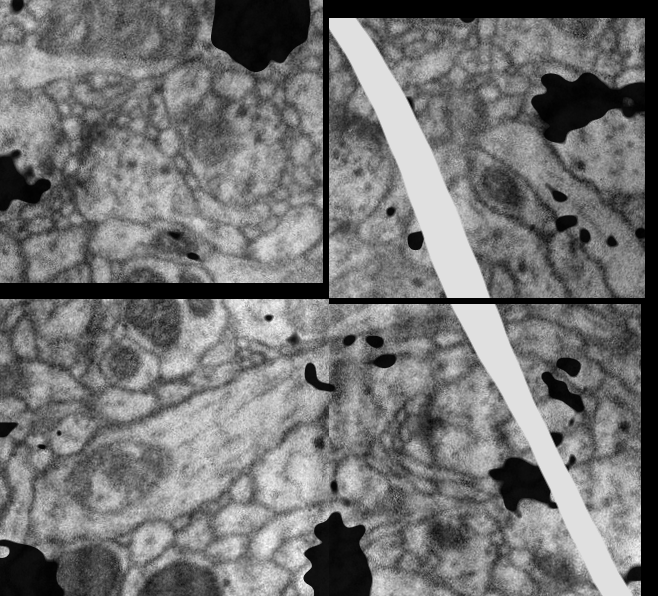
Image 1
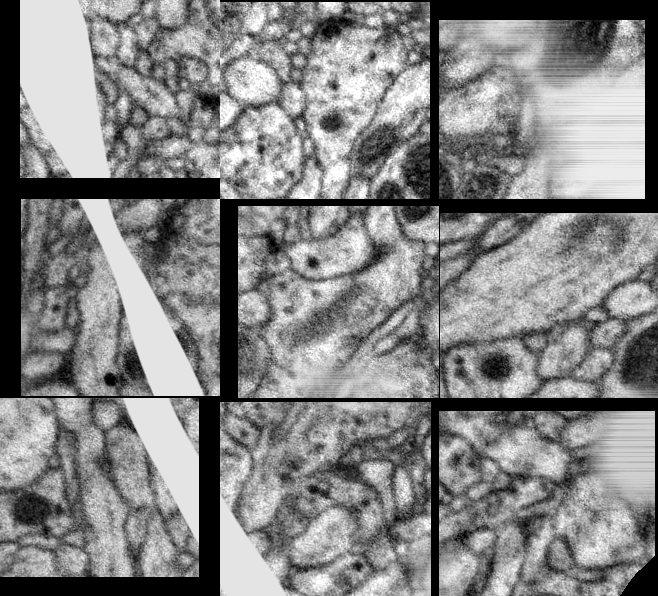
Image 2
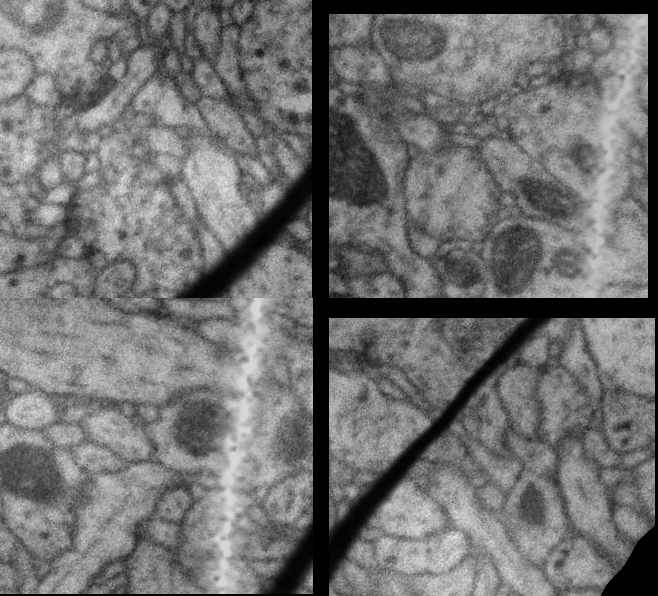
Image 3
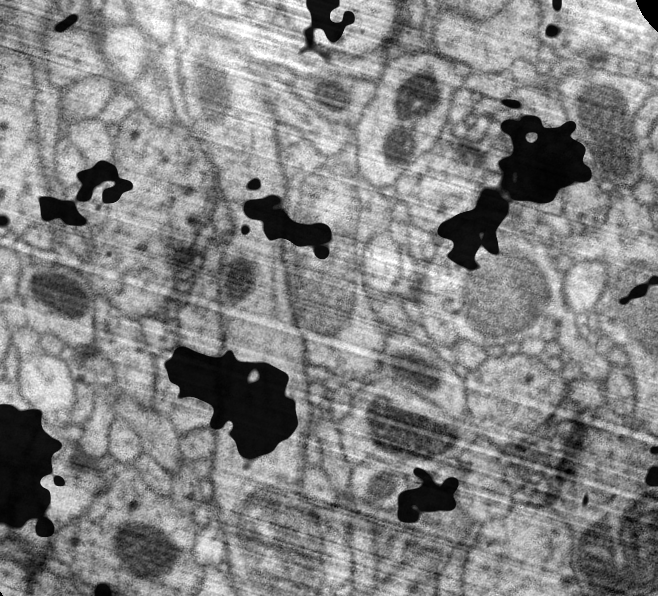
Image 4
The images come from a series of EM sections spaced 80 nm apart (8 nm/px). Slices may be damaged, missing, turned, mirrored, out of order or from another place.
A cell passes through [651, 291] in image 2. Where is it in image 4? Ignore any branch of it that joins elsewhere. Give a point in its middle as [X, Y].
[209, 545]

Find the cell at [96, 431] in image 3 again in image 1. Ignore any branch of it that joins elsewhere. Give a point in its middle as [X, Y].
[236, 519]

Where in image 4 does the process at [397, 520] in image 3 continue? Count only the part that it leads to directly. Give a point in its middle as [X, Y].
[90, 135]

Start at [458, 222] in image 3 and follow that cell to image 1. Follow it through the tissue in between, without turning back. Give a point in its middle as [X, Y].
[68, 316]

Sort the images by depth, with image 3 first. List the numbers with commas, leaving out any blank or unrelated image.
3, 2, 1, 4

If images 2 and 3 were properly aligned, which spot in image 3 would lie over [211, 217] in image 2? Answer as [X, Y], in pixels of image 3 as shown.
[125, 180]

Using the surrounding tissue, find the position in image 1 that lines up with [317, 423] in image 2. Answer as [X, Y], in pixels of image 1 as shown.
[418, 365]

